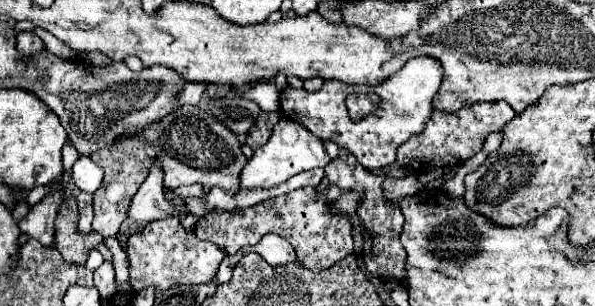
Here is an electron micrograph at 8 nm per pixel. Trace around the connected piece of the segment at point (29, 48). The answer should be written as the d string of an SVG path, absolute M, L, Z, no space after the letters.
M20 32L16 36L16 40L18 40L16 50L18 50L18 54L22 58L32 58L32 56L36 56L36 54L40 54L40 52L46 50L44 42L36 34L32 34L32 32Z

